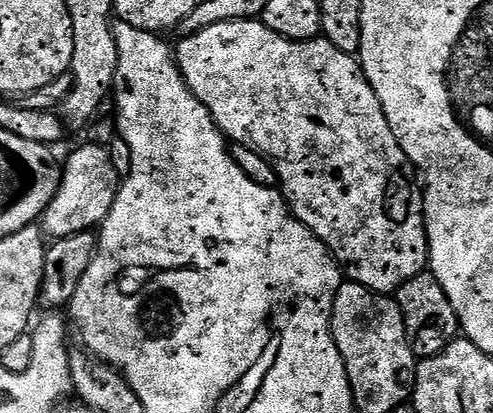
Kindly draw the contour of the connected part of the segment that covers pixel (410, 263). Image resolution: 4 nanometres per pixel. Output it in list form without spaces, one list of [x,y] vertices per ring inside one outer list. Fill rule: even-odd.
[[[262,19],[234,20],[233,22],[217,22],[217,26],[209,26],[209,30],[201,30],[192,36],[184,36],[174,49],[175,62],[193,94],[209,110],[220,132],[228,141],[261,154],[273,166],[279,176],[279,184],[284,200],[291,207],[295,217],[324,244],[335,257],[339,267],[343,269],[346,279],[352,284],[360,284],[374,292],[394,294],[409,278],[420,276],[428,267],[427,231],[423,221],[423,189],[417,179],[417,173],[411,159],[401,150],[397,138],[393,138],[393,130],[389,130],[389,122],[381,110],[381,102],[373,90],[371,83],[365,78],[363,66],[358,59],[330,44],[328,40],[287,40],[281,34],[269,30]]]

